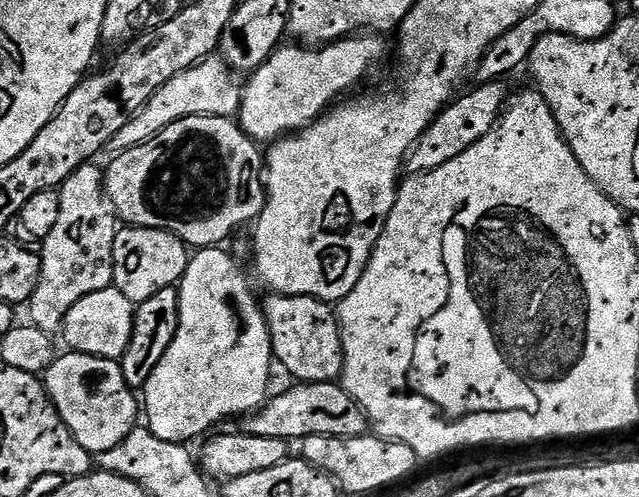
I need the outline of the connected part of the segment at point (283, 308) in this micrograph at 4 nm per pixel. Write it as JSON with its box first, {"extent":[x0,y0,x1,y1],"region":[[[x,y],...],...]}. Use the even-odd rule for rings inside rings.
{"extent":[261,295,343,383],"region":[[[271,295],[261,305],[263,317],[267,320],[271,336],[271,351],[279,361],[295,376],[299,383],[338,382],[343,372],[343,340],[339,334],[341,326],[330,304],[318,297],[293,297]]]}

